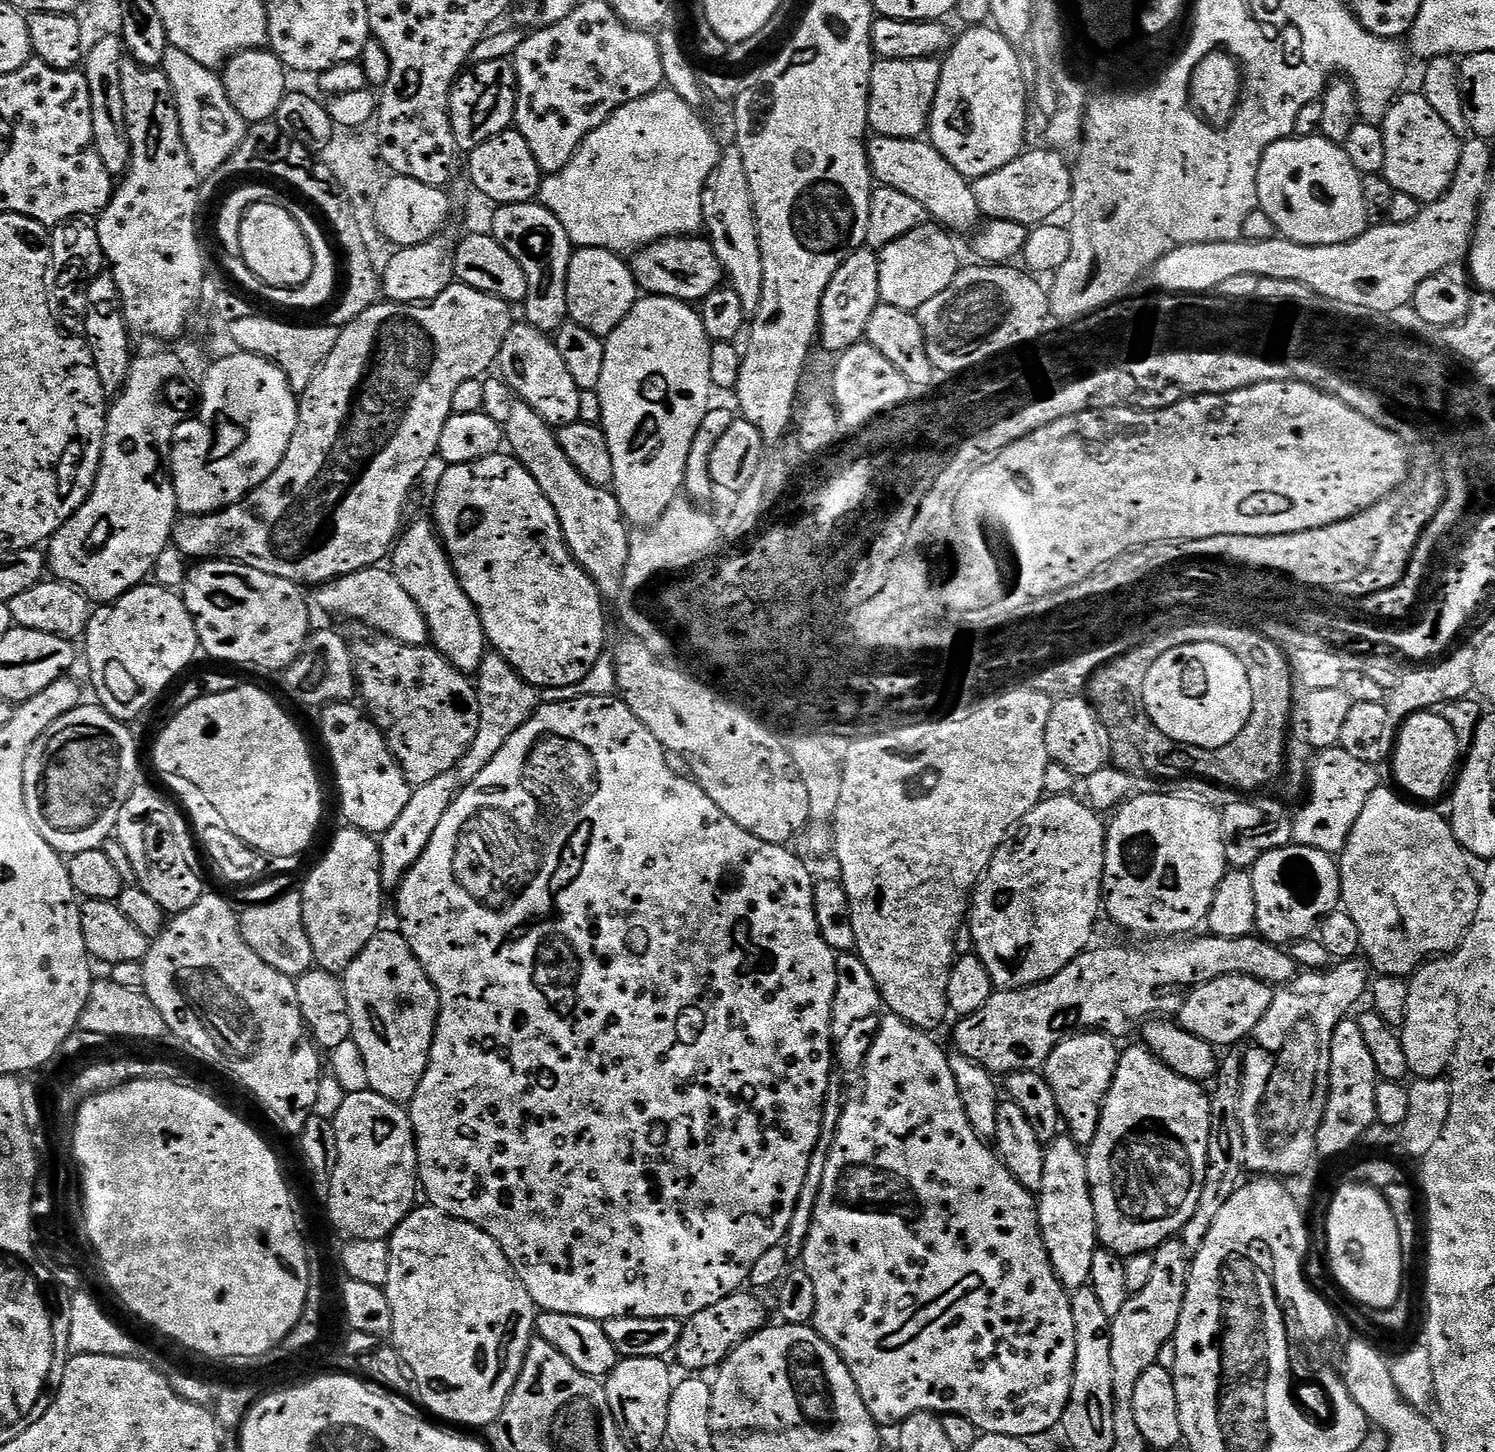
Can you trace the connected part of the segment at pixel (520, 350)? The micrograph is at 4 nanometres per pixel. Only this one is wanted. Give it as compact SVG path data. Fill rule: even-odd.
M527 322L513 323L506 334L506 342L502 342L498 375L523 403L529 404L553 429L559 430L579 421L581 390L570 370L566 370L566 362L562 362L562 354L558 354L556 341L549 333L540 332Z

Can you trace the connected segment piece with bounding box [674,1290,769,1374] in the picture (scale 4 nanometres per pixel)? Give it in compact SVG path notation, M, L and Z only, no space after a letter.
M741 1290L722 1298L722 1302L714 1302L714 1306L706 1306L698 1314L684 1321L682 1338L678 1338L678 1346L674 1353L677 1360L684 1368L689 1368L689 1373L700 1374L703 1368L719 1369L724 1359L731 1354L743 1340L750 1338L769 1323L768 1312L764 1304L752 1290Z

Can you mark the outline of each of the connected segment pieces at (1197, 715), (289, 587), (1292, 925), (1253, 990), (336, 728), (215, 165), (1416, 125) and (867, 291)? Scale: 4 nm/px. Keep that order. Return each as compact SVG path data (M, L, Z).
M1198 642L1197 644L1178 646L1168 653L1162 654L1148 672L1142 676L1144 705L1149 720L1154 722L1156 731L1161 732L1173 745L1198 746L1224 750L1246 726L1252 713L1252 677L1249 665L1237 653L1226 646L1214 642Z
M234 560L197 563L187 571L182 585L182 597L195 620L201 649L216 659L213 661L228 666L249 664L277 674L303 655L314 628L308 604L300 592L301 585Z
M1300 844L1270 850L1252 865L1254 902L1256 903L1256 932L1277 946L1288 946L1297 940L1311 937L1321 926L1325 916L1337 911L1340 904L1340 866L1330 853Z
M1223 976L1222 978L1218 978L1214 982L1206 982L1202 986L1191 989L1191 991L1189 991L1187 995L1185 995L1188 997L1185 998L1184 1005L1182 1005L1180 1008L1180 1016L1178 1015L1178 1022L1183 1025L1183 1027L1187 1029L1188 1032L1202 1038L1208 1044L1211 1044L1213 1046L1221 1046L1220 1044L1232 1044L1228 1046L1236 1046L1236 1043L1238 1043L1239 1040L1247 1041L1249 1037L1251 1037L1252 1033L1256 1031L1258 1022L1262 1022L1262 1018L1266 1014L1266 1010L1270 1010L1270 1002L1272 1001L1273 995L1273 985L1268 984L1265 980L1259 980L1254 976Z
M336 703L321 707L320 736L328 747L328 756L332 759L332 768L336 771L336 788L340 791L340 808L351 827L369 834L383 834L394 826L394 822L402 814L406 802L410 802L413 785L408 783L406 774L400 769L400 763L388 749L388 737L382 731L381 725L366 715L363 707L355 708L356 704Z
M171 46L166 50L162 71L167 74L172 93L176 96L176 109L190 162L194 162L194 170L201 178L215 177L220 167L232 157L234 150L238 150L249 125L242 114L234 110L219 71L207 68L181 48Z
M1405 91L1388 109L1382 127L1386 138L1386 166L1382 174L1386 182L1395 192L1410 194L1410 198L1418 198L1424 206L1441 200L1460 169L1461 137L1450 130L1442 114L1419 91Z
M865 246L850 254L846 262L834 274L826 294L822 298L820 307L820 326L818 329L818 340L822 345L832 351L832 354L845 352L850 346L861 343L865 339L870 326L870 314L882 301L880 298L880 269L879 255L873 249Z

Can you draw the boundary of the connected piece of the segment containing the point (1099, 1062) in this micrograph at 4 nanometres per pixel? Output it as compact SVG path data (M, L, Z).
M1078 1032L1054 1046L1042 1069L1046 1082L1050 1082L1050 1090L1054 1090L1060 1119L1066 1125L1067 1133L1081 1146L1092 1144L1094 1134L1098 1134L1100 1111L1120 1061L1121 1049L1116 1048L1116 1044L1117 1041L1106 1032Z

